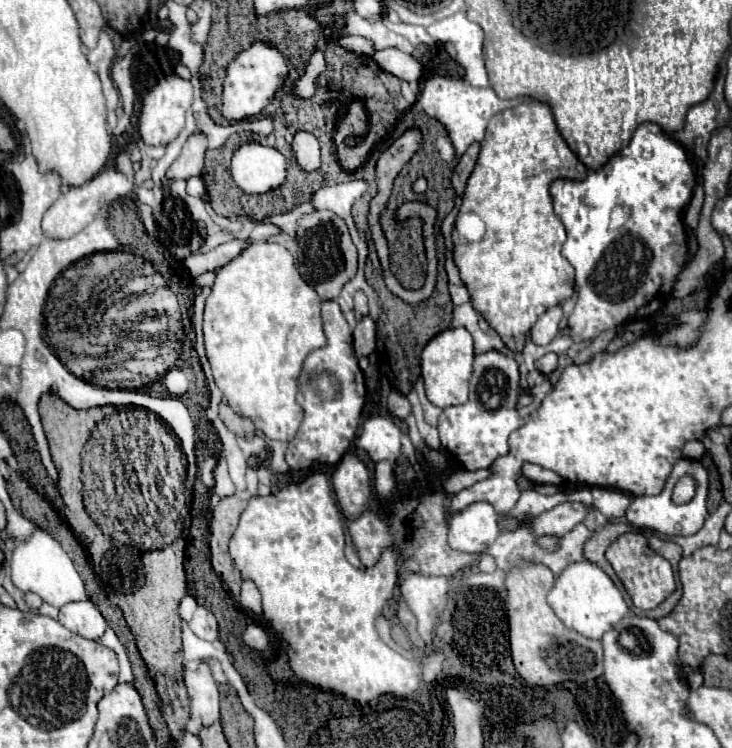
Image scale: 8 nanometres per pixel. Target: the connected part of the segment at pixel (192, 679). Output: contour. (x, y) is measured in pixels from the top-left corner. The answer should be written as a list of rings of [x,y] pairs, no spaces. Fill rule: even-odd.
[[[200,661],[196,669],[184,669],[184,683],[190,697],[192,717],[200,717],[202,725],[212,725],[220,719],[218,711],[218,683],[212,677],[212,669],[206,661]]]

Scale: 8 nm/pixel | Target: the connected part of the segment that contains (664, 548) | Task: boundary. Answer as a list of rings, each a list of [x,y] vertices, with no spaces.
[[[648,535],[648,541],[650,541],[650,547],[652,547],[654,551],[660,551],[660,555],[664,555],[664,557],[672,563],[672,567],[678,565],[678,561],[680,561],[680,557],[682,557],[680,545],[676,545],[674,541],[660,539],[660,537],[656,537],[656,535]]]

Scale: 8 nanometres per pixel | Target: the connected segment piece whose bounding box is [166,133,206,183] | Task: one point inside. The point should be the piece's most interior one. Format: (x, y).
(189, 164)

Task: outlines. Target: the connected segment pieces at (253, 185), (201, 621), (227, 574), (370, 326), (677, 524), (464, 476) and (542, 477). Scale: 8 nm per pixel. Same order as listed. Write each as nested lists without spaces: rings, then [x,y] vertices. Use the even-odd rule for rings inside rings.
[[[260,143],[242,145],[232,157],[232,177],[246,193],[266,193],[286,179],[286,157]]]
[[[198,607],[196,615],[190,621],[190,627],[200,639],[214,641],[218,637],[218,625],[214,621],[214,615],[206,607]]]
[[[236,495],[224,497],[220,499],[220,503],[216,505],[214,513],[212,513],[212,521],[210,521],[210,551],[212,551],[212,567],[218,573],[218,577],[230,587],[232,595],[238,597],[240,595],[240,573],[236,571],[236,567],[232,567],[232,559],[228,553],[228,541],[232,537],[232,533],[238,527],[238,519],[242,515],[242,511],[246,509],[246,501],[238,499]]]
[[[370,317],[358,321],[354,329],[354,351],[358,357],[368,357],[376,347],[376,325]]]
[[[680,459],[676,463],[676,467],[672,469],[668,481],[666,481],[666,487],[660,495],[654,495],[654,497],[634,497],[628,511],[626,511],[626,517],[632,525],[636,527],[648,527],[648,529],[654,529],[662,535],[694,535],[702,525],[704,525],[704,519],[708,517],[708,511],[706,511],[706,497],[708,497],[708,473],[706,469],[700,465],[700,461],[694,461],[694,459]],[[684,475],[694,475],[696,481],[698,481],[698,489],[696,489],[696,497],[686,503],[686,505],[674,505],[672,503],[672,487],[676,485],[676,481]]]
[[[480,469],[480,471],[474,471],[474,473],[472,473],[472,471],[458,471],[458,473],[454,473],[454,475],[444,483],[444,491],[454,495],[454,493],[470,487],[472,483],[478,483],[480,479],[486,479],[488,475],[490,475],[488,469]]]
[[[524,465],[522,473],[532,483],[562,483],[562,477],[560,475],[548,471],[548,469],[542,469],[538,465]]]

